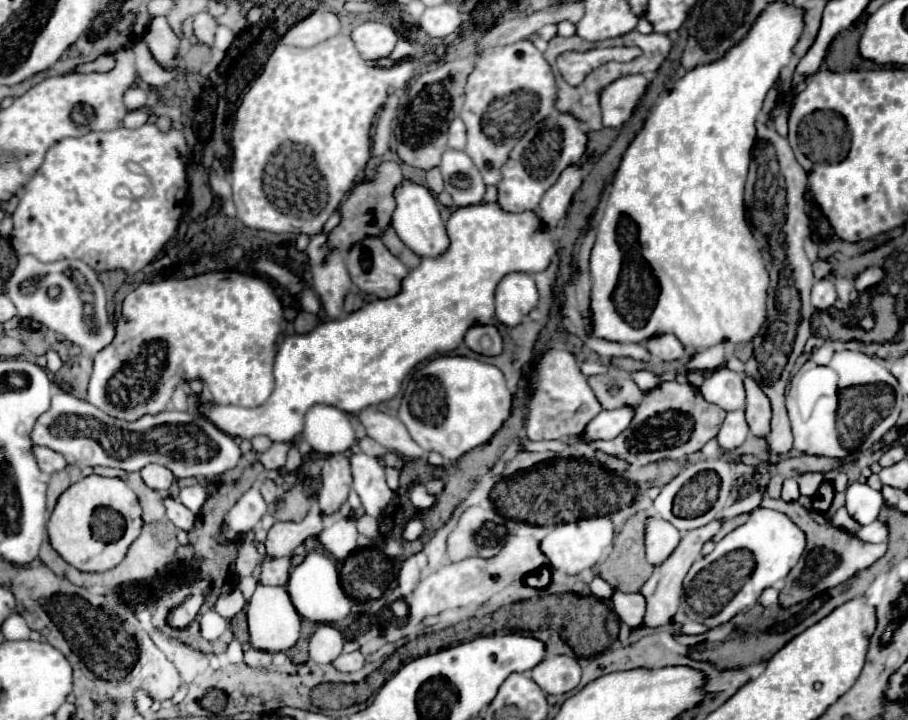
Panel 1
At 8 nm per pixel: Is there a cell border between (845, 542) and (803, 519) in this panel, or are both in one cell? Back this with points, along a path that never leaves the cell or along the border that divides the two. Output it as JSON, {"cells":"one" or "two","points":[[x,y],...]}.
{"cells":"one","points":[[844,542]]}

